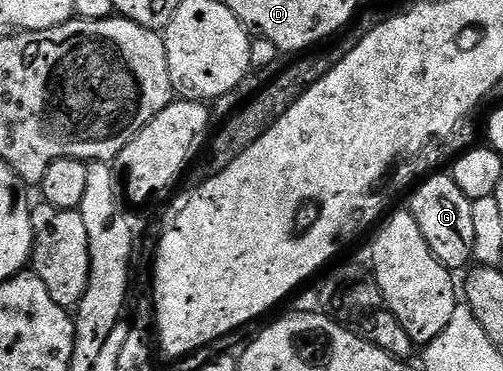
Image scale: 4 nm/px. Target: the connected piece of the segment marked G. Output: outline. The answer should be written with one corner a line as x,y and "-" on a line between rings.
429,174
419,184
421,187
417,186
411,192
411,194
413,193
412,200
406,203
406,209
412,214
414,221
418,221
418,229
422,229
422,237
426,237
426,245
430,245
430,253
434,253
434,257
438,257
438,261
442,261
442,265
449,271
459,273
462,270
461,272
463,272
473,262
474,213
472,212
472,200
466,197
466,193
462,193
462,189
458,189
451,174
436,174

